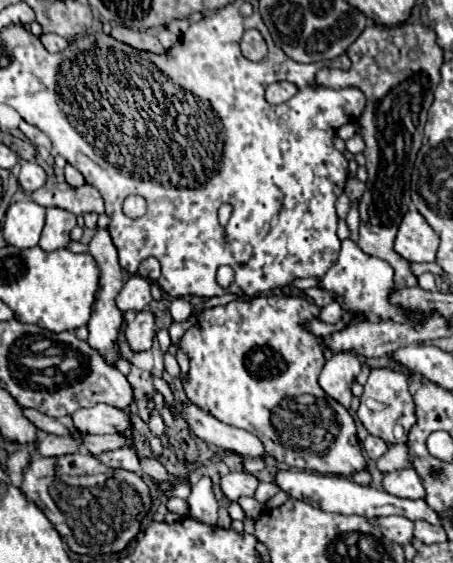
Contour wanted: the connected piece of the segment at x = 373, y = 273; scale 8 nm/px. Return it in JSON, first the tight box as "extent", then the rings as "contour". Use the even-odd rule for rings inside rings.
{"extent":[318,239,406,323],"contour":[[[352,239],[342,241],[342,251],[340,251],[340,261],[336,261],[324,279],[318,283],[318,287],[324,287],[326,291],[334,291],[336,295],[342,297],[340,305],[346,311],[354,313],[354,323],[358,321],[380,321],[380,319],[394,319],[394,321],[406,321],[402,315],[402,307],[396,307],[388,301],[390,291],[394,289],[394,271],[392,267],[372,255],[366,255]]]}

